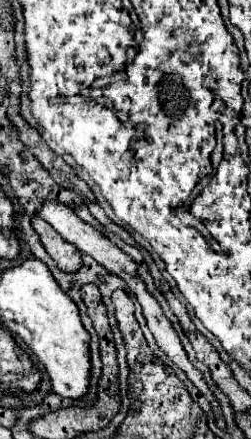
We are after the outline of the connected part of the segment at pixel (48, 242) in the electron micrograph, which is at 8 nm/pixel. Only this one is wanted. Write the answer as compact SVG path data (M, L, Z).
M39 215L31 217L33 229L37 231L45 251L51 255L51 259L57 263L57 267L61 271L67 273L75 273L81 267L81 253L67 241L63 241L55 229L51 229L51 225L47 225Z

